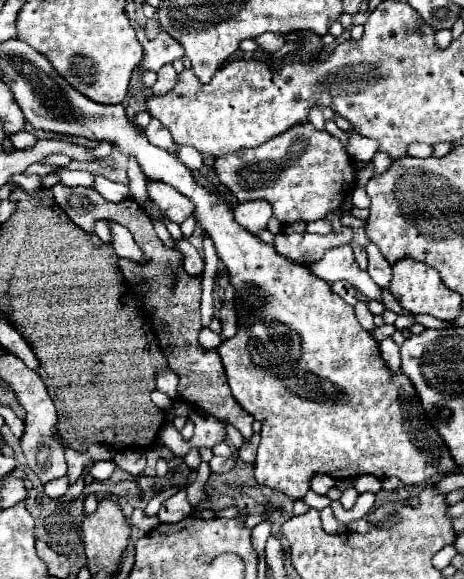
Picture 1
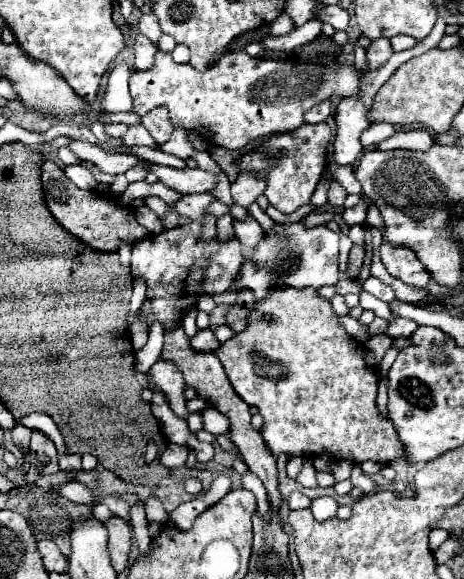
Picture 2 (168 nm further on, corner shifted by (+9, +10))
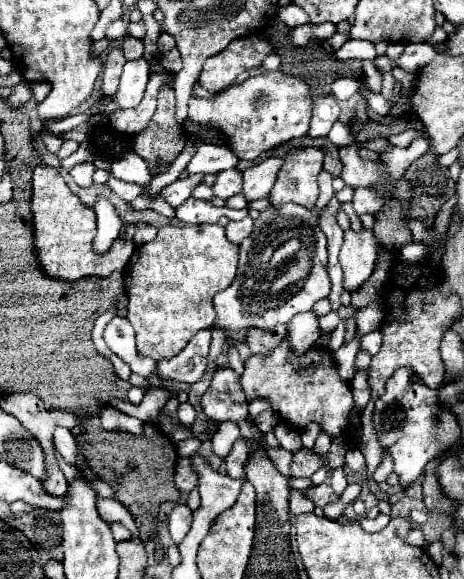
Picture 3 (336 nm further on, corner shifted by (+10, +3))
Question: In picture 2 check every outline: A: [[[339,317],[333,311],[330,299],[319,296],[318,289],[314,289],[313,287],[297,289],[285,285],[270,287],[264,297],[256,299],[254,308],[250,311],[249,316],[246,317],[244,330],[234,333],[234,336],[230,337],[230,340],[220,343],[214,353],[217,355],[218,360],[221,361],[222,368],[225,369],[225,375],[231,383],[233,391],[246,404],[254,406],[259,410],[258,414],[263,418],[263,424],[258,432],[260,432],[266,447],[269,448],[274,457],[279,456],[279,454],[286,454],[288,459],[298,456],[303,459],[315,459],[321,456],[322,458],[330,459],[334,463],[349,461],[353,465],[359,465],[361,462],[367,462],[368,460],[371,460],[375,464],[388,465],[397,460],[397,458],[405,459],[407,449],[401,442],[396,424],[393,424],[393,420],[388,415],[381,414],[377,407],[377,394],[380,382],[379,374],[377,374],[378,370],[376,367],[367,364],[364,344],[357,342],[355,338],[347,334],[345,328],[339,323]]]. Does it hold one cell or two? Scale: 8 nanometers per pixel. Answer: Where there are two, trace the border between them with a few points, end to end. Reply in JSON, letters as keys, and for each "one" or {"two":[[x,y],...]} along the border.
{"A":"one"}

